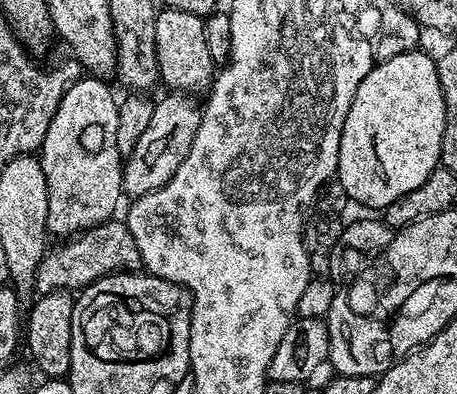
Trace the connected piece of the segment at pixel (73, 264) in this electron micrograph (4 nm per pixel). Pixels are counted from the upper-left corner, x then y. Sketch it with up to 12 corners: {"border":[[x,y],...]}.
{"border":[[114,217],[46,250],[33,290],[80,292],[141,271],[128,222]]}

